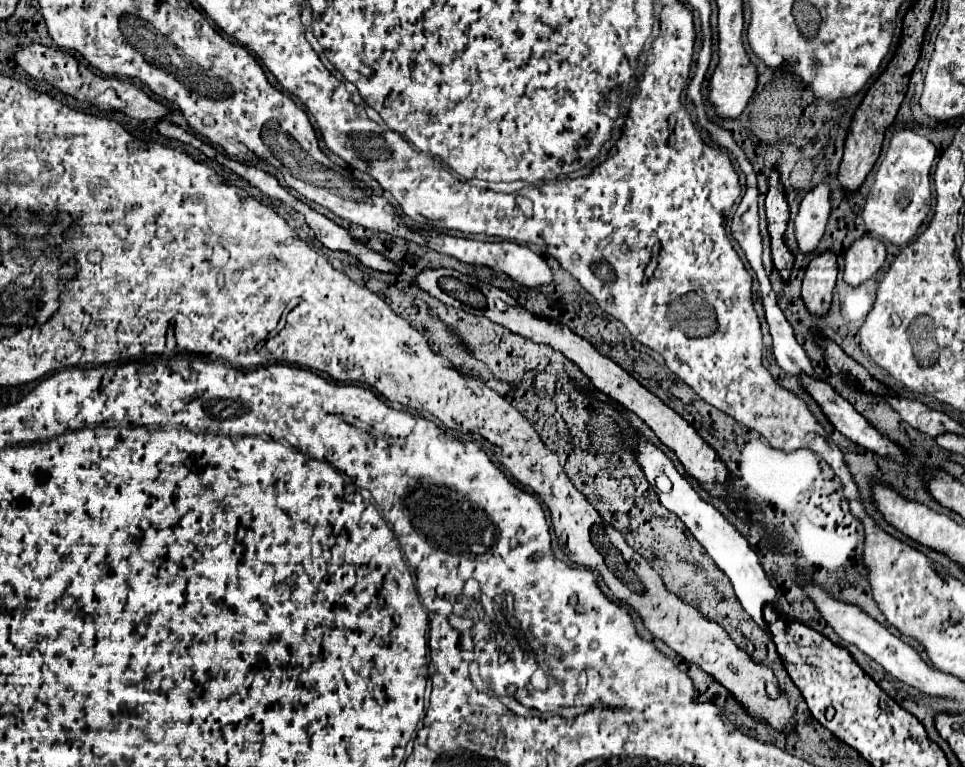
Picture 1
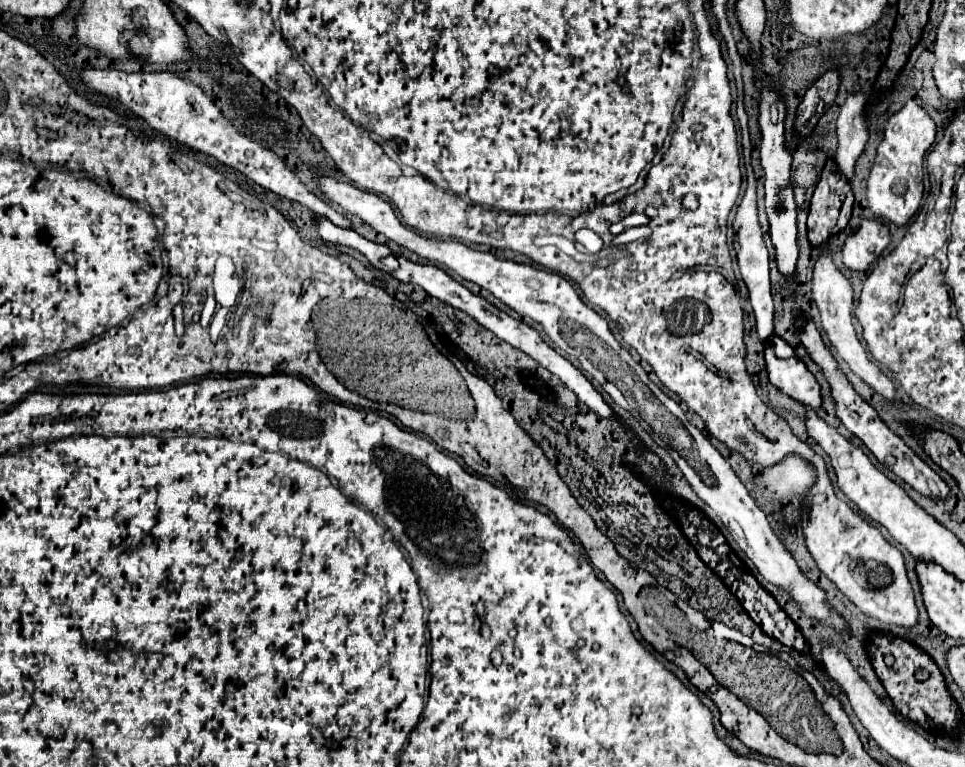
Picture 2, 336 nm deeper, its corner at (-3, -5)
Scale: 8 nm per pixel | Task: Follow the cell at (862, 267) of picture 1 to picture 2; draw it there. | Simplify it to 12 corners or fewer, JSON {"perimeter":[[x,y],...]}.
{"perimeter":[[863,221],[843,245],[843,263],[867,271],[889,245],[885,223]]}

